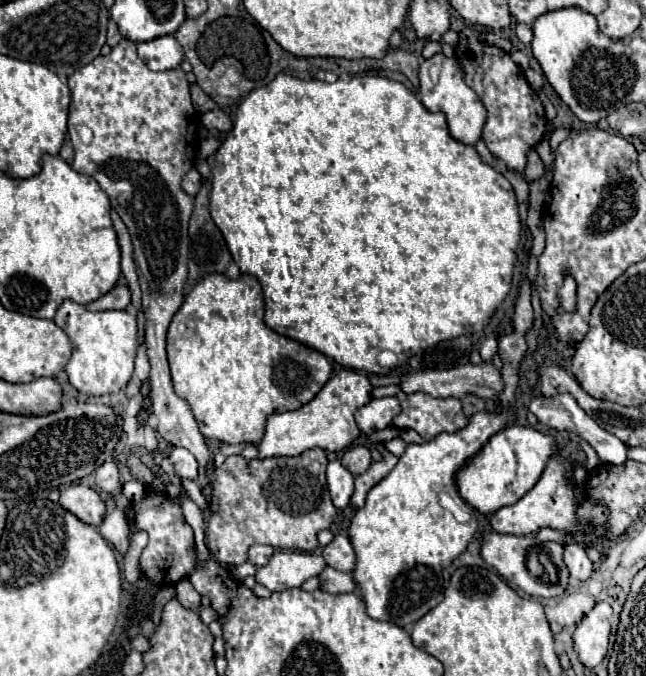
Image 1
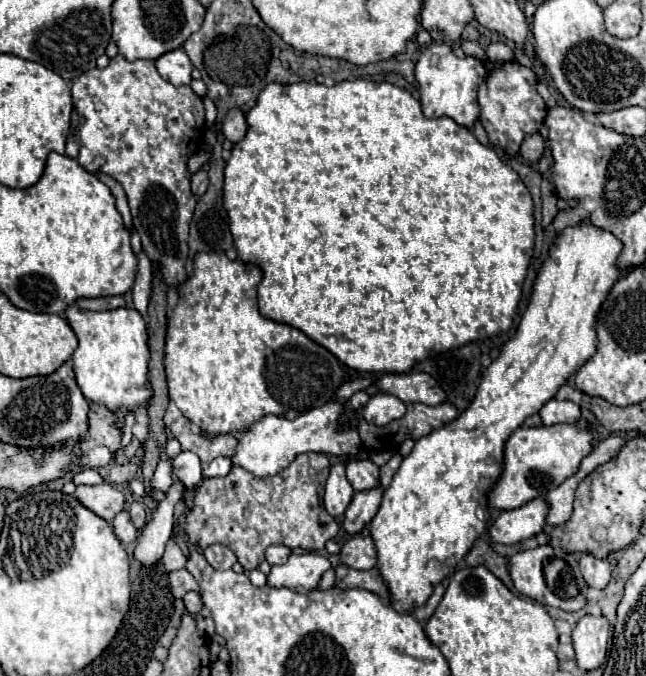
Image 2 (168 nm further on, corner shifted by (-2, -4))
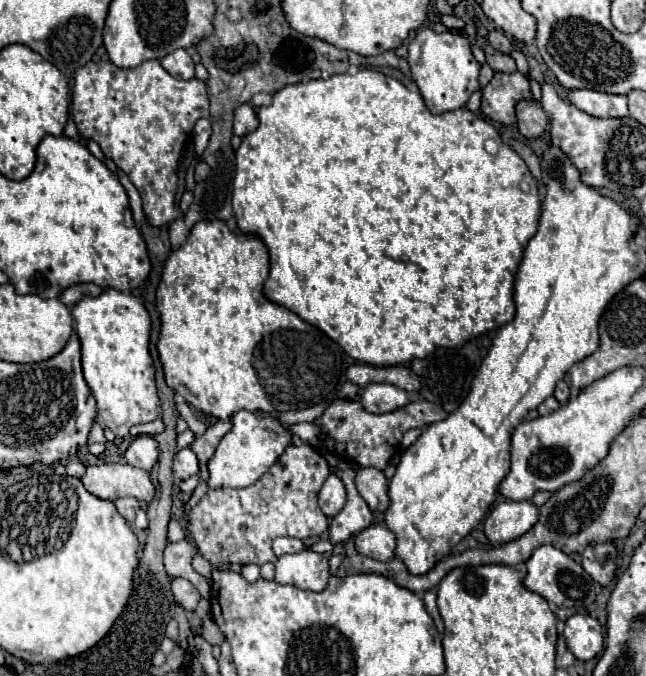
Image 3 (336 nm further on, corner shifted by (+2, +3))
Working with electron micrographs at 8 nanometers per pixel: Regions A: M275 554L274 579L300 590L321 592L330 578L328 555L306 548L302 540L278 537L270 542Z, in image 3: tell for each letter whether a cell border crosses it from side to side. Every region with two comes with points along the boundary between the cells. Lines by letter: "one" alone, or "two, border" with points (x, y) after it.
A: two, border (305, 548), (294, 553), (283, 553), (276, 557)

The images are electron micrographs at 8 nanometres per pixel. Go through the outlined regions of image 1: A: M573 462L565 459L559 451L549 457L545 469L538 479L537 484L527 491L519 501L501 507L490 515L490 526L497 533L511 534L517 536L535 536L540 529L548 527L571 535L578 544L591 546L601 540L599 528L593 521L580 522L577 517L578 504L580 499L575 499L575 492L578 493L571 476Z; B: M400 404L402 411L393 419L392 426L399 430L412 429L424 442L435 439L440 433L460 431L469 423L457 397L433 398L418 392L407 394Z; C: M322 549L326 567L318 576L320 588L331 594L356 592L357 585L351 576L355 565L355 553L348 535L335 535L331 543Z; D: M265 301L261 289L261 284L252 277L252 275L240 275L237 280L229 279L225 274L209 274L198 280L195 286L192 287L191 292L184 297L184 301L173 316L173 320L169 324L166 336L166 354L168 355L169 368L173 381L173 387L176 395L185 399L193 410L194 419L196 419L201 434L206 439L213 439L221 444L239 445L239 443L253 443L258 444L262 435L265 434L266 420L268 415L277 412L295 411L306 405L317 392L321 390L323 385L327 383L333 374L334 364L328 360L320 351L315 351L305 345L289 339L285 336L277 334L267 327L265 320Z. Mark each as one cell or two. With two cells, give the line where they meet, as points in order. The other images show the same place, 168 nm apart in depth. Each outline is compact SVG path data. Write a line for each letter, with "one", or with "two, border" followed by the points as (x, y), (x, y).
A: one
B: one
C: two, border (326, 566), (332, 566), (350, 573)
D: one

